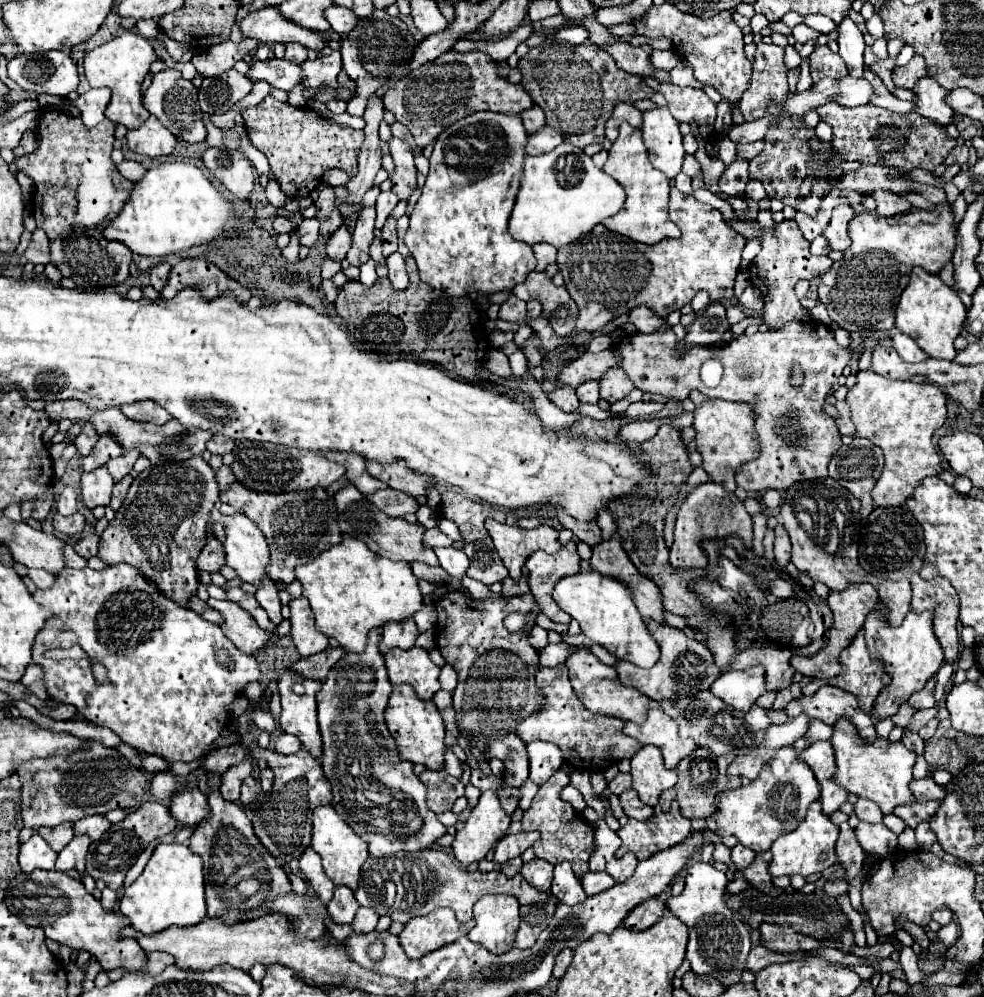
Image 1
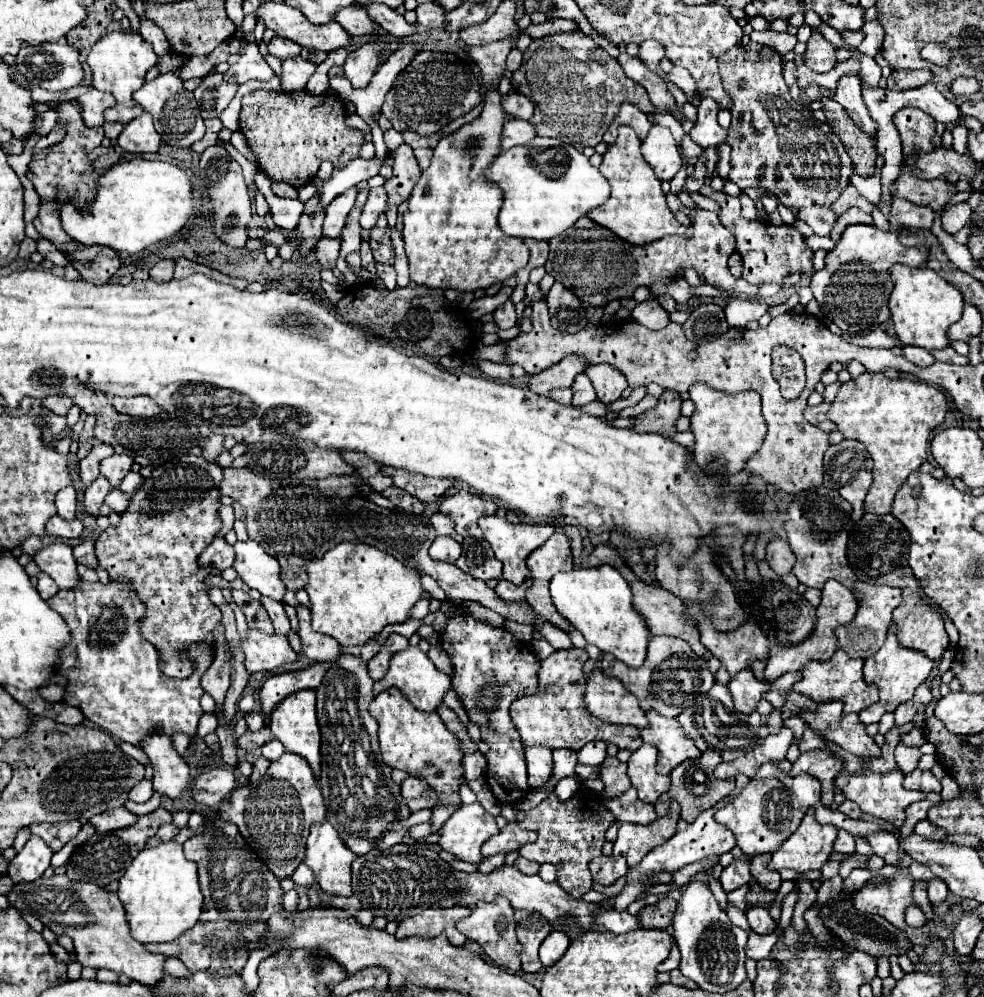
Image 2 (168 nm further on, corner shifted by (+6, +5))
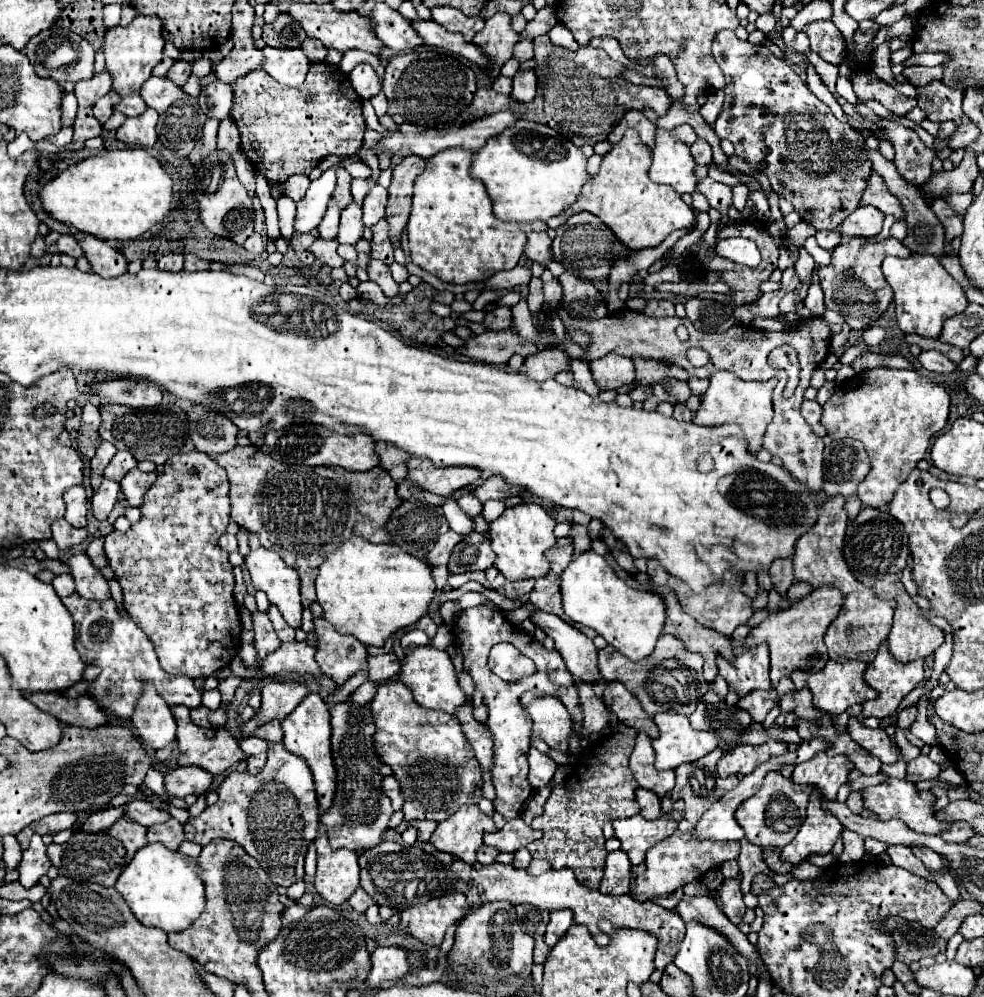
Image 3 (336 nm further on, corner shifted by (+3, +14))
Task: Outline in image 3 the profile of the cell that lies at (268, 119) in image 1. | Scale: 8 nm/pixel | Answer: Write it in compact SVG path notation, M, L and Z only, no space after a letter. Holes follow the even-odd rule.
M313 63L307 79L301 87L285 87L275 81L263 69L255 69L245 77L233 83L235 105L231 109L231 117L241 133L241 149L253 167L267 177L267 181L285 181L287 177L301 173L309 175L313 167L327 155L347 157L363 145L363 133L367 129L361 115L361 97L351 89L347 75L339 67L331 67L327 63Z

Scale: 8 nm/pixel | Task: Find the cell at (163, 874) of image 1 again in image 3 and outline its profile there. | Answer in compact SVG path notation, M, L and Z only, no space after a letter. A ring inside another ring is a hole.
M147 843L119 875L115 889L123 895L133 915L147 927L159 927L165 933L183 931L205 909L203 881L197 859L167 849L163 843Z

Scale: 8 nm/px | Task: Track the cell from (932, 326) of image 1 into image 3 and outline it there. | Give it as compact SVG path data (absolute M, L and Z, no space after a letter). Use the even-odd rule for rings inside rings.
M911 255L909 259L887 257L883 261L883 275L895 291L895 313L903 333L915 333L923 337L939 337L945 319L961 313L967 307L963 287L943 269L937 257Z

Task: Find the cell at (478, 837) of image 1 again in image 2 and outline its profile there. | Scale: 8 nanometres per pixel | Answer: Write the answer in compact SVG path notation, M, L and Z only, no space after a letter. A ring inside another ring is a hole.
M480 802L470 806L464 804L444 822L438 846L458 860L478 864L482 860L480 846L498 832L494 816L488 814Z

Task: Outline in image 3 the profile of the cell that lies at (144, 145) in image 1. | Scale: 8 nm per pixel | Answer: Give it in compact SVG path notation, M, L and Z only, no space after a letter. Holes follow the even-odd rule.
M147 109L139 117L127 119L117 129L117 139L123 143L131 143L131 145L153 147L157 141L155 125L157 125L157 113L155 113L155 109Z

